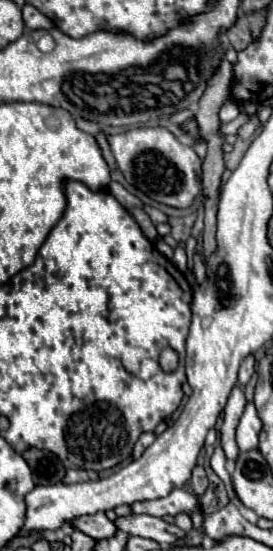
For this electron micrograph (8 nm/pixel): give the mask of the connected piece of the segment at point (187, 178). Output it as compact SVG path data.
M137 127L125 133L105 135L111 147L111 153L117 161L119 171L125 181L135 189L143 191L153 201L159 201L169 207L189 207L193 199L201 191L201 159L193 151L193 147L181 143L173 133L165 127Z

